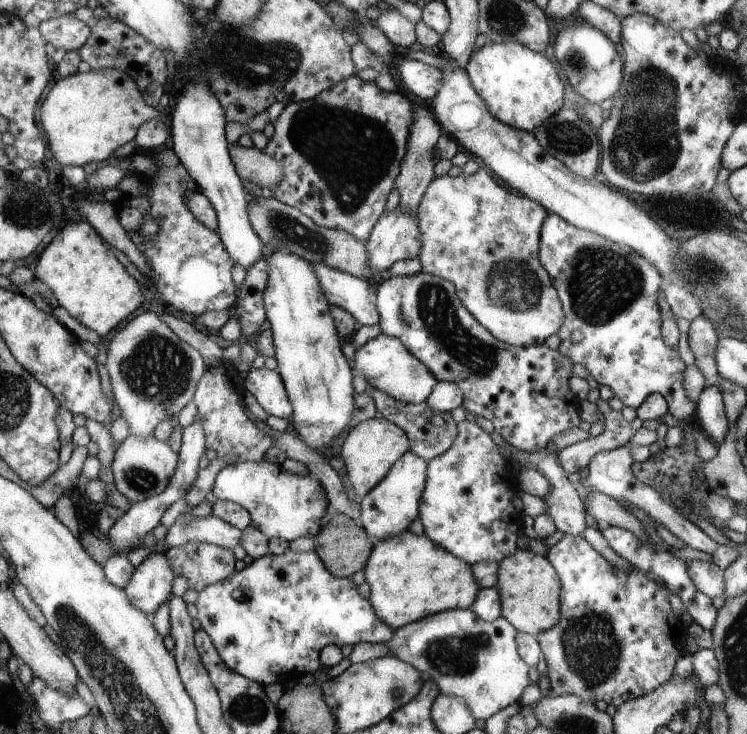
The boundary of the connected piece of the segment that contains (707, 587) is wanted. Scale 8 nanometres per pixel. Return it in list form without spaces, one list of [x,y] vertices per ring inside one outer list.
[[[689,560],[686,561],[686,564],[688,564],[688,572],[691,572],[692,580],[700,592],[712,599],[724,595],[723,570],[714,562]]]

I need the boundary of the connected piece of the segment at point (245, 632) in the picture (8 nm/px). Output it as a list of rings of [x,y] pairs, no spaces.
[[[289,549],[284,554],[268,554],[254,559],[241,572],[200,592],[195,603],[198,609],[196,619],[202,625],[201,630],[211,637],[212,645],[228,669],[258,684],[280,684],[285,688],[300,676],[324,671],[320,656],[325,646],[334,644],[342,648],[362,642],[381,644],[392,638],[394,630],[380,622],[370,602],[358,593],[358,588],[352,578],[335,577],[328,572],[314,550],[294,552]]]

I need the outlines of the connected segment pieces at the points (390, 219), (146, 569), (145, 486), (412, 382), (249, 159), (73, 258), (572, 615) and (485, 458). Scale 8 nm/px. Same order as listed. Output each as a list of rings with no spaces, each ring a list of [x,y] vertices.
[[[400,206],[384,212],[366,240],[368,254],[364,257],[372,278],[389,270],[395,262],[417,258],[420,242],[417,214],[404,214]]]
[[[150,554],[143,564],[135,569],[124,592],[137,609],[153,616],[160,606],[170,602],[174,578],[172,566],[165,554]]]
[[[130,434],[115,451],[112,476],[116,489],[134,505],[164,492],[174,478],[178,466],[179,452],[172,449],[169,442],[160,442],[154,434],[148,438]]]
[[[379,334],[374,340],[368,341],[363,347],[356,349],[356,359],[352,366],[354,375],[363,377],[368,387],[376,388],[391,398],[406,404],[424,402],[434,391],[436,380],[431,370],[396,337]]]
[[[237,143],[230,146],[231,159],[242,181],[259,184],[266,192],[276,188],[284,176],[283,166],[270,154],[255,148],[244,148]]]
[[[84,220],[69,221],[60,230],[60,236],[40,252],[34,272],[50,288],[60,307],[100,337],[110,334],[144,302],[138,282],[126,272],[112,248],[102,242],[94,226]]]
[[[564,534],[562,539],[554,544],[554,546],[548,548],[549,552],[546,555],[548,561],[556,569],[562,581],[562,603],[560,604],[560,618],[558,618],[558,624],[554,624],[552,628],[548,628],[545,632],[538,632],[535,635],[540,649],[544,654],[544,660],[548,665],[548,680],[550,680],[550,686],[552,692],[549,697],[561,696],[564,694],[574,694],[586,702],[606,702],[608,705],[615,706],[618,709],[622,704],[628,703],[630,700],[639,699],[642,696],[648,695],[650,692],[658,689],[662,684],[668,683],[668,680],[672,680],[674,668],[678,658],[689,652],[687,652],[688,633],[685,624],[680,621],[672,611],[672,606],[669,602],[669,596],[672,595],[672,590],[666,586],[666,588],[660,588],[660,584],[652,582],[648,578],[648,574],[637,570],[624,570],[624,572],[618,572],[616,566],[612,564],[607,557],[604,557],[594,545],[587,542],[581,536],[570,536],[570,534]]]
[[[465,419],[458,423],[456,442],[447,452],[427,462],[426,491],[419,506],[419,517],[426,536],[470,566],[483,561],[498,563],[506,556],[512,556],[518,550],[516,540],[522,534],[522,514],[512,504],[514,492],[502,474],[516,474],[516,468],[500,454],[491,436],[474,422]]]

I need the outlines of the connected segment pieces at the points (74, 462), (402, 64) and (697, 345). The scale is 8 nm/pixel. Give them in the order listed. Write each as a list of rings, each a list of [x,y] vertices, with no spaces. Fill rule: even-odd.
[[[75,447],[70,460],[61,465],[41,486],[32,487],[28,484],[28,488],[32,488],[32,492],[36,492],[36,496],[48,504],[48,508],[53,507],[67,489],[75,488],[87,458],[86,447]]]
[[[403,57],[397,62],[395,76],[400,87],[414,98],[427,103],[439,92],[440,80],[443,80],[440,69]]]
[[[702,314],[691,322],[687,334],[690,348],[692,348],[694,358],[696,358],[694,365],[698,366],[698,370],[704,374],[704,378],[706,378],[705,386],[712,386],[712,384],[720,381],[714,360],[718,335],[711,322]]]

